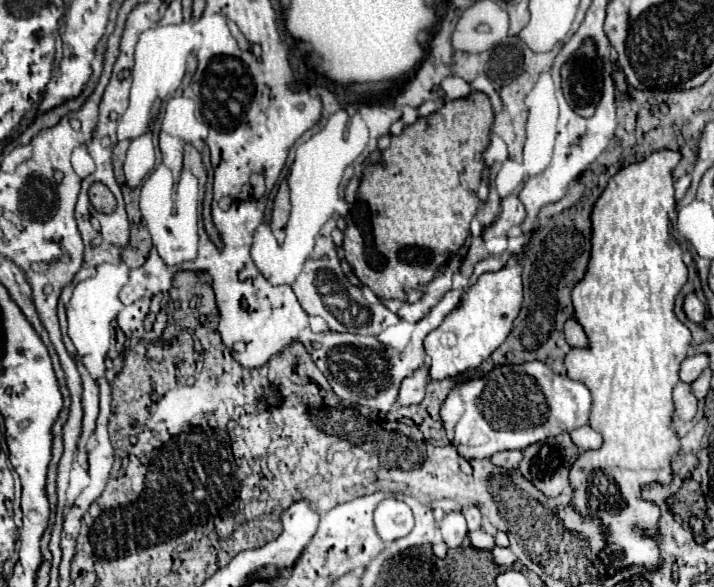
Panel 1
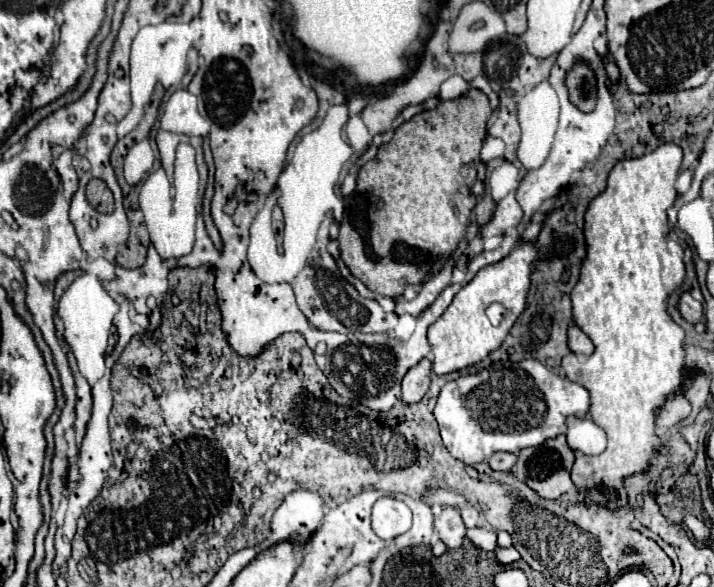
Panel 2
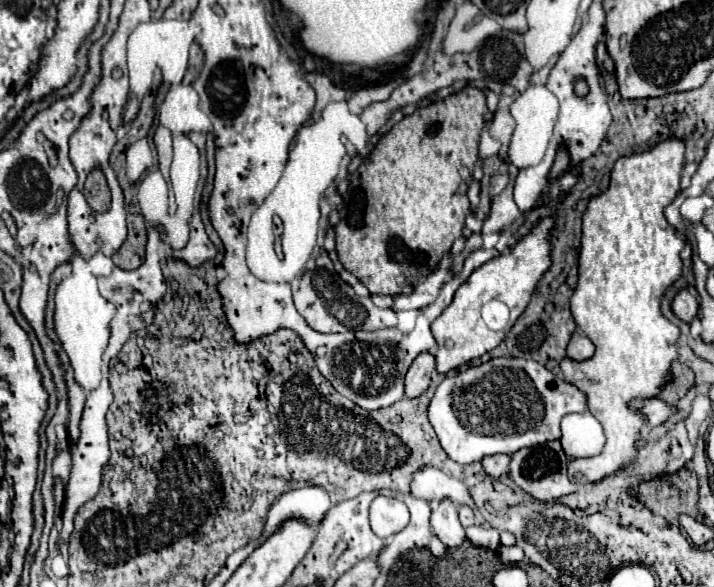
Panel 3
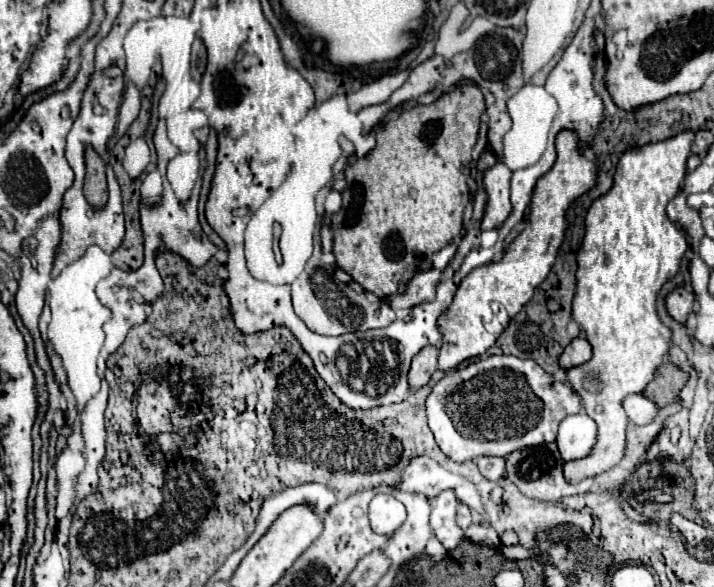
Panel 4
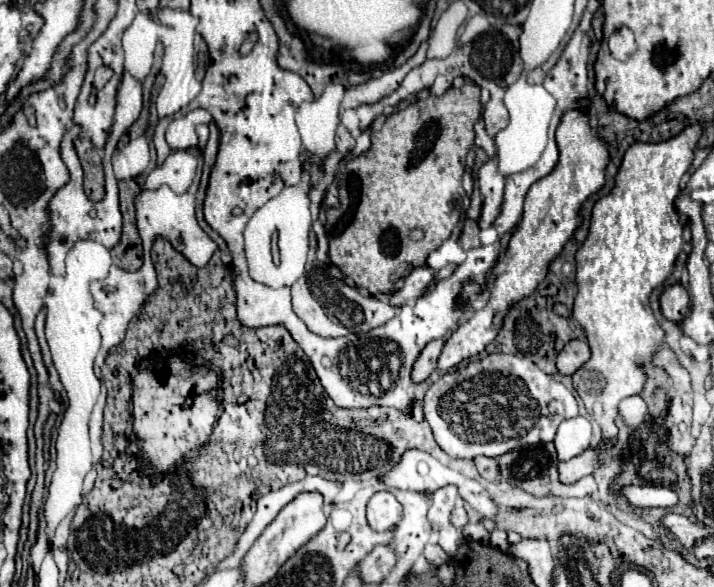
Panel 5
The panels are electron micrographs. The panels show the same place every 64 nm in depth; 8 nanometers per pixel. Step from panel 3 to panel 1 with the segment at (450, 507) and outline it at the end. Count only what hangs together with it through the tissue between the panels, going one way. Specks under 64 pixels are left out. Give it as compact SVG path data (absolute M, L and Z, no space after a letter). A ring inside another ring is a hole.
M450 512L444 516L444 520L440 522L440 530L444 536L444 542L448 544L448 548L458 548L462 544L462 540L468 534L466 528L466 520L460 512Z

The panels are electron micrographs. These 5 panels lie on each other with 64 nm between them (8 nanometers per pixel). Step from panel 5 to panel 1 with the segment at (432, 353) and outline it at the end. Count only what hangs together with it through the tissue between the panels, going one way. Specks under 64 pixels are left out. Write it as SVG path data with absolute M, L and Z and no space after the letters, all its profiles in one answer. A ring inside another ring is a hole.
M420 366L412 376L404 378L400 392L398 392L398 404L402 404L402 406L420 404L420 400L424 398L424 390L426 390L428 380L430 380L428 366Z

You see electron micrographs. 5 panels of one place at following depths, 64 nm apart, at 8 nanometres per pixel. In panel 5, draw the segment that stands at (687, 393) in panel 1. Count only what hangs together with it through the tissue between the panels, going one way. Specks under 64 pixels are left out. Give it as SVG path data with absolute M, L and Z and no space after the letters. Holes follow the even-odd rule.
M628 396L620 402L620 416L626 424L630 426L642 426L650 414L648 414L648 404L640 396Z

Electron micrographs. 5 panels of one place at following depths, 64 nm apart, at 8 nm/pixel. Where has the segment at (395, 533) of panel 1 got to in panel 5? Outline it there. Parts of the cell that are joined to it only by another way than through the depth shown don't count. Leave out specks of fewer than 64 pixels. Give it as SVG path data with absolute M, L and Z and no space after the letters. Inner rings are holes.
M378 492L368 502L368 524L376 532L396 528L402 518L402 504L390 492Z

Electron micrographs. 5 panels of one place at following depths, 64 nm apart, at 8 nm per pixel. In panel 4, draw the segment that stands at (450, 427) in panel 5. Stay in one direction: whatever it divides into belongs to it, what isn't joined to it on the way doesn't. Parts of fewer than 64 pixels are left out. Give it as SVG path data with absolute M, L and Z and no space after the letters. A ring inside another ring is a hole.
M490 356L464 368L456 368L432 388L426 400L428 426L440 450L454 462L466 462L478 456L508 456L520 448L554 442L560 420L568 414L578 414L580 408L580 396L570 384L554 380L534 360L522 360L516 356Z

